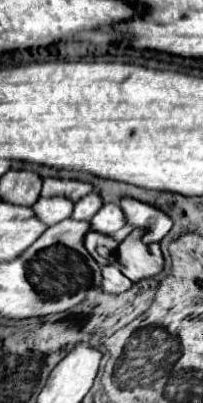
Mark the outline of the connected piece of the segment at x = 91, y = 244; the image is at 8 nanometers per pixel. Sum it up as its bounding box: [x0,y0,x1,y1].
[84,230,118,266]

